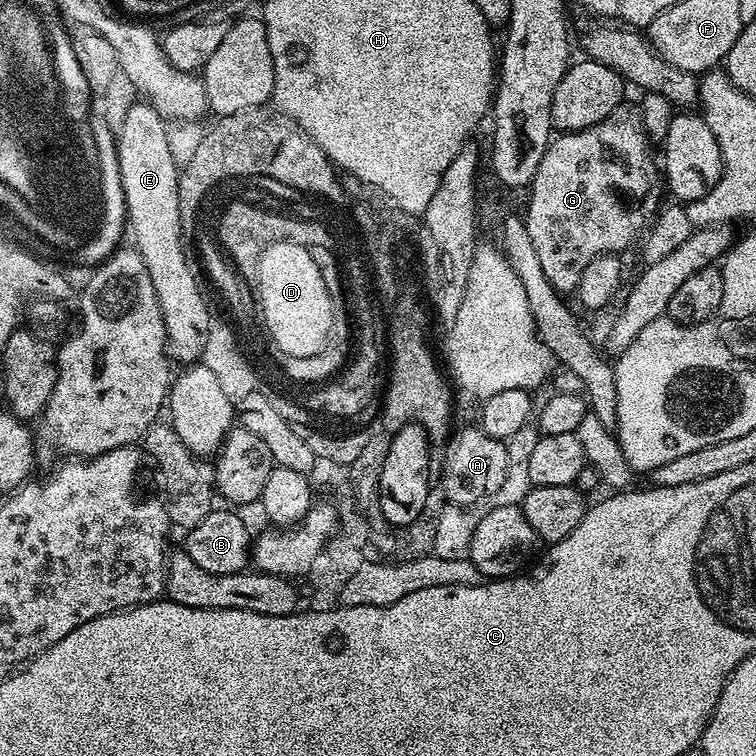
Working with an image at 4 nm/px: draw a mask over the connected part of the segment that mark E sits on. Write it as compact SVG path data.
M132 104L125 122L118 129L118 166L121 168L122 190L125 192L127 227L136 239L134 247L142 262L146 262L146 270L150 270L150 282L154 282L154 294L158 294L158 306L166 326L171 359L181 360L181 365L191 366L201 359L214 316L208 313L208 304L200 293L196 272L184 249L183 236L186 236L186 232L180 227L178 202L181 169L176 168L170 156L167 126L165 117L152 104Z

